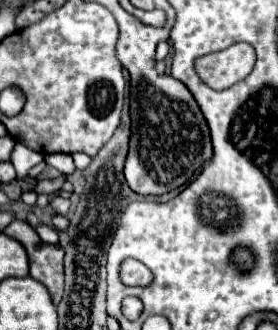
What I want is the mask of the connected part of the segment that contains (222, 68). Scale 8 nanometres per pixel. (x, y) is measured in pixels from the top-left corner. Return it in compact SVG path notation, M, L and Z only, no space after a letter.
M232 44L230 48L222 50L222 52L214 52L208 56L202 56L196 60L196 72L200 74L200 78L214 90L224 90L236 82L240 82L242 78L246 78L254 66L256 54L254 48L250 44Z

